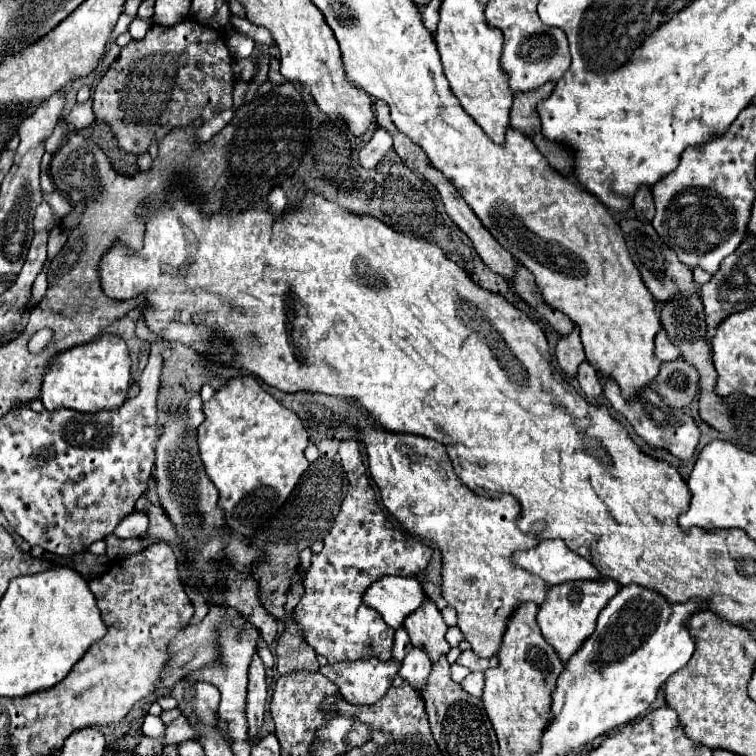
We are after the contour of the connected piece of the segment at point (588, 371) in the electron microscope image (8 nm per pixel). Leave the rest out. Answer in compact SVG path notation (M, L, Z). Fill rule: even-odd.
M588 361L582 363L582 367L578 369L578 377L576 377L576 379L578 379L582 391L584 391L588 397L594 397L594 399L602 397L602 381L600 381L598 373L594 371L594 367L592 367Z

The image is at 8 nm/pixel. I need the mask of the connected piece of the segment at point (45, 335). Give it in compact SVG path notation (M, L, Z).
M42 329L42 331L38 331L38 333L30 339L28 347L30 347L32 353L38 353L38 351L42 351L42 347L44 347L50 339L52 339L52 331L50 331L50 329Z

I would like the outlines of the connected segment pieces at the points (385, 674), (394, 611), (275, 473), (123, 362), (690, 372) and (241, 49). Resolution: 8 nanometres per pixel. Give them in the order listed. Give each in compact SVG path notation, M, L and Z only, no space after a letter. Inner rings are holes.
M366 659L354 663L336 663L320 667L320 673L326 675L332 683L338 685L344 699L352 705L374 705L380 701L392 685L392 679L400 671L398 661L380 661Z
M386 577L366 591L364 601L382 615L386 625L400 629L404 619L422 607L426 591L416 577Z
M238 375L228 379L228 383L218 389L210 401L204 403L204 415L204 423L198 427L198 447L200 457L206 465L206 475L220 491L220 507L224 509L226 521L232 531L240 535L252 535L254 527L260 527L266 519L270 519L270 515L274 515L274 511L282 507L290 491L296 487L300 475L306 471L306 429L294 411L280 405L250 375Z
M102 335L90 343L66 349L52 359L50 369L44 373L40 401L50 411L58 407L82 413L114 409L126 401L126 393L132 383L130 363L126 343L118 335Z
M676 359L670 363L662 363L658 379L650 385L668 407L688 407L692 399L698 395L698 371L692 363L684 359Z
M234 33L230 39L228 39L228 47L230 47L230 53L236 57L236 59L242 59L242 57L250 57L252 51L254 51L254 39L242 35L242 33Z

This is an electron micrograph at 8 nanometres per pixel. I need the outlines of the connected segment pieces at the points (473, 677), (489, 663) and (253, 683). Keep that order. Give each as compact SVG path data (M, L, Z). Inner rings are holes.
M470 672L461 685L467 693L475 697L481 697L484 687L483 672Z
M468 649L468 651L462 651L462 655L458 657L458 663L464 665L464 667L468 667L470 671L486 671L490 667L496 667L498 665L498 659L496 657L482 659L472 649Z
M254 655L248 675L248 701L246 701L246 717L248 717L248 733L254 739L262 725L264 725L264 711L268 699L268 685L266 685L266 671L264 663L258 655Z

